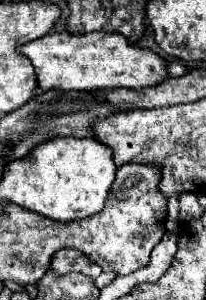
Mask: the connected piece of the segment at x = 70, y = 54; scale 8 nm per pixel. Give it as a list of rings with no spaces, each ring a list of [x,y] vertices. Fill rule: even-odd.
[[[67,31],[61,33],[47,33],[23,47],[19,53],[27,55],[37,71],[37,83],[45,89],[61,89],[61,91],[97,91],[97,89],[115,89],[115,87],[129,87],[129,89],[143,89],[151,85],[159,85],[163,79],[169,77],[167,61],[151,49],[141,49],[127,41],[121,33],[77,33],[69,35]]]

